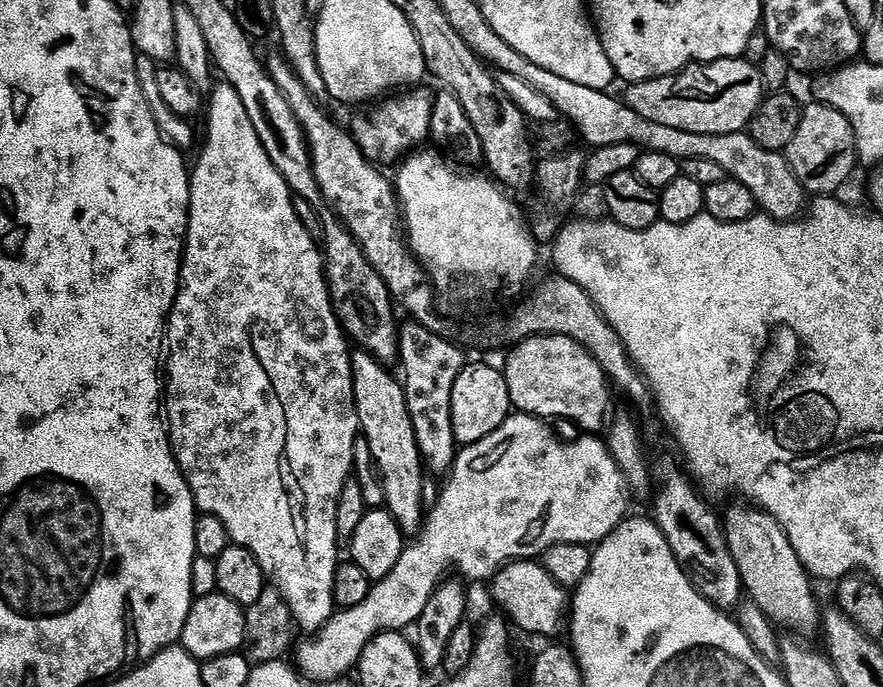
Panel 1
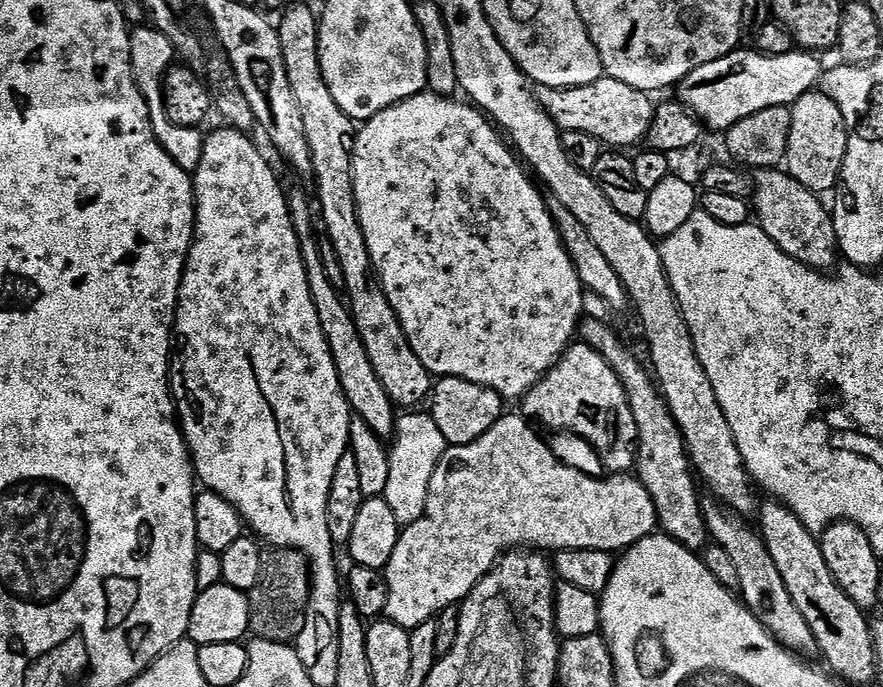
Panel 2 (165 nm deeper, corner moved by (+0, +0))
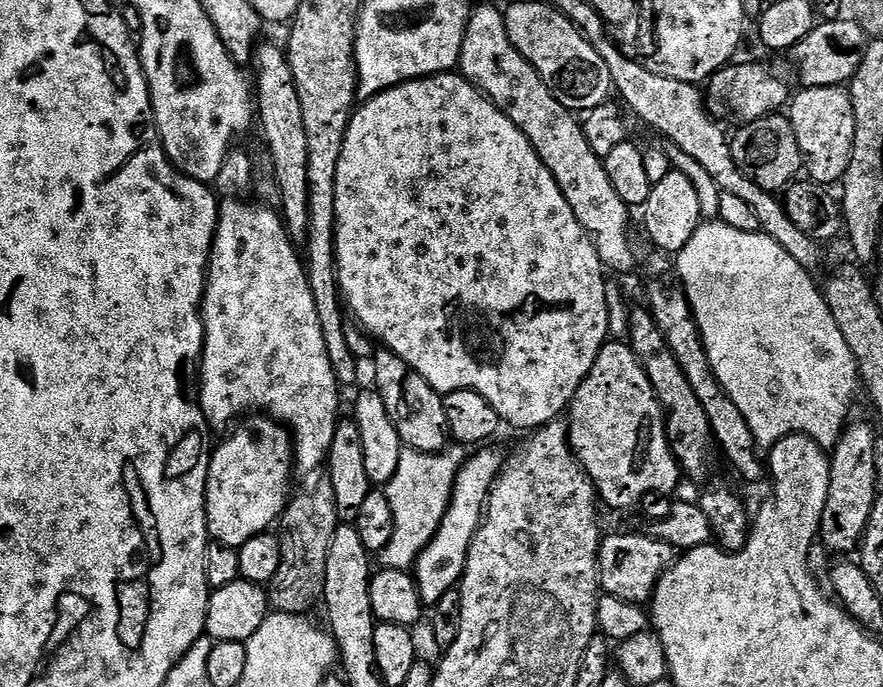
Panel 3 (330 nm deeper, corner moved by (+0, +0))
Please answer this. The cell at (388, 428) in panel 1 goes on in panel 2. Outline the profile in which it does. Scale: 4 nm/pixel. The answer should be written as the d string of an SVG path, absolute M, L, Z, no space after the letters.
M304 192L287 193L290 218L294 222L296 237L302 250L302 262L306 266L306 274L310 282L310 294L314 298L314 310L318 310L318 322L322 322L322 334L326 334L330 354L334 358L334 366L338 370L338 378L342 382L342 390L348 399L348 406L359 419L364 420L374 434L388 438L396 431L397 409L391 398L382 390L382 382L378 382L378 374L374 374L374 366L370 366L370 357L366 355L366 346L362 346L362 338L358 338L358 326L354 326L352 311L348 308L341 289L333 285L327 278L323 268L325 253L320 250L316 241L318 228L312 225L314 208L310 196Z

